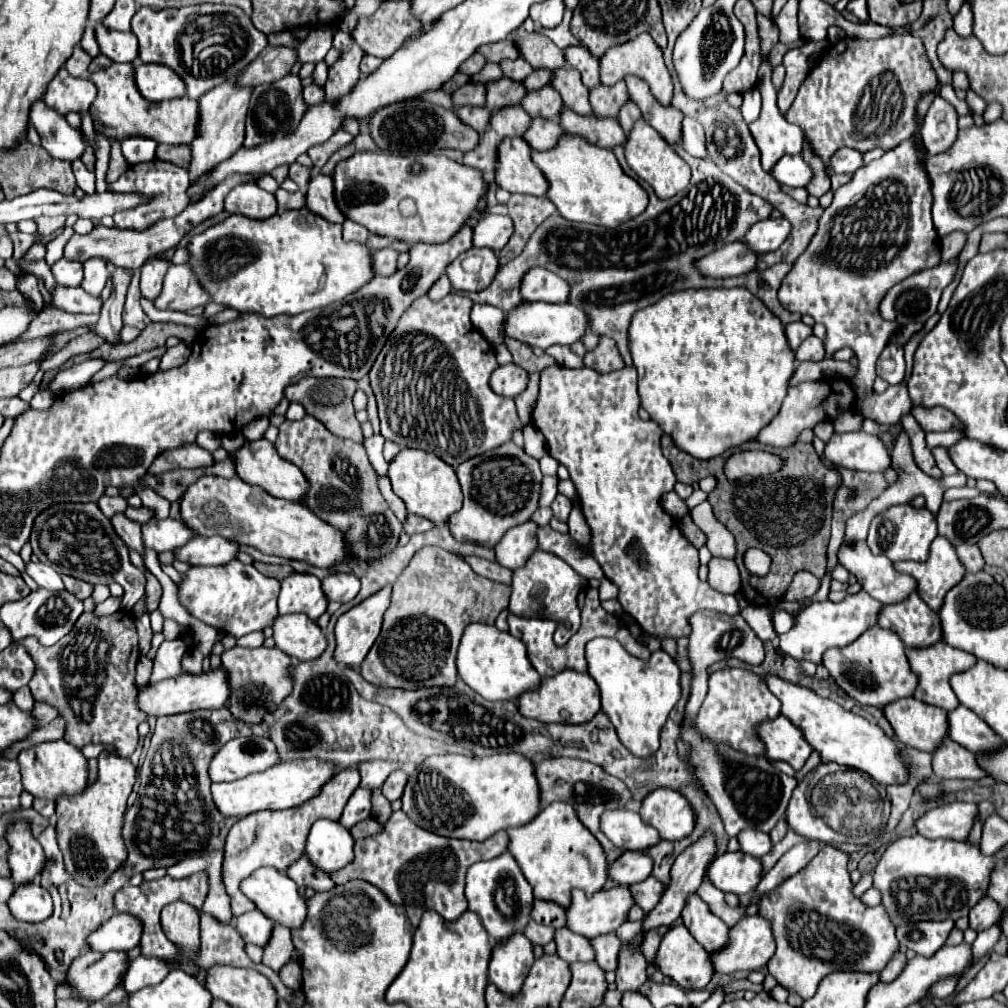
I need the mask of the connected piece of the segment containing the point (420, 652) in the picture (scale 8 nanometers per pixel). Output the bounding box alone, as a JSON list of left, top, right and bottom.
[360,546,512,690]

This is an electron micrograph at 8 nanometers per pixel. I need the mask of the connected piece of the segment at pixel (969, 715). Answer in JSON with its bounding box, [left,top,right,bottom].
[948,706,1002,752]

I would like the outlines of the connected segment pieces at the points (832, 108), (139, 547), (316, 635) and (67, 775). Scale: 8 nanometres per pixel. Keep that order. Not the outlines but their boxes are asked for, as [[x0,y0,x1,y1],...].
[[786,32,938,178],[112,514,144,554],[274,614,328,662],[18,742,88,800]]

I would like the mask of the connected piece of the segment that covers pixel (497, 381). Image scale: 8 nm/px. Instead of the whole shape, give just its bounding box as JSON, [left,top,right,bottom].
[490,364,528,398]

